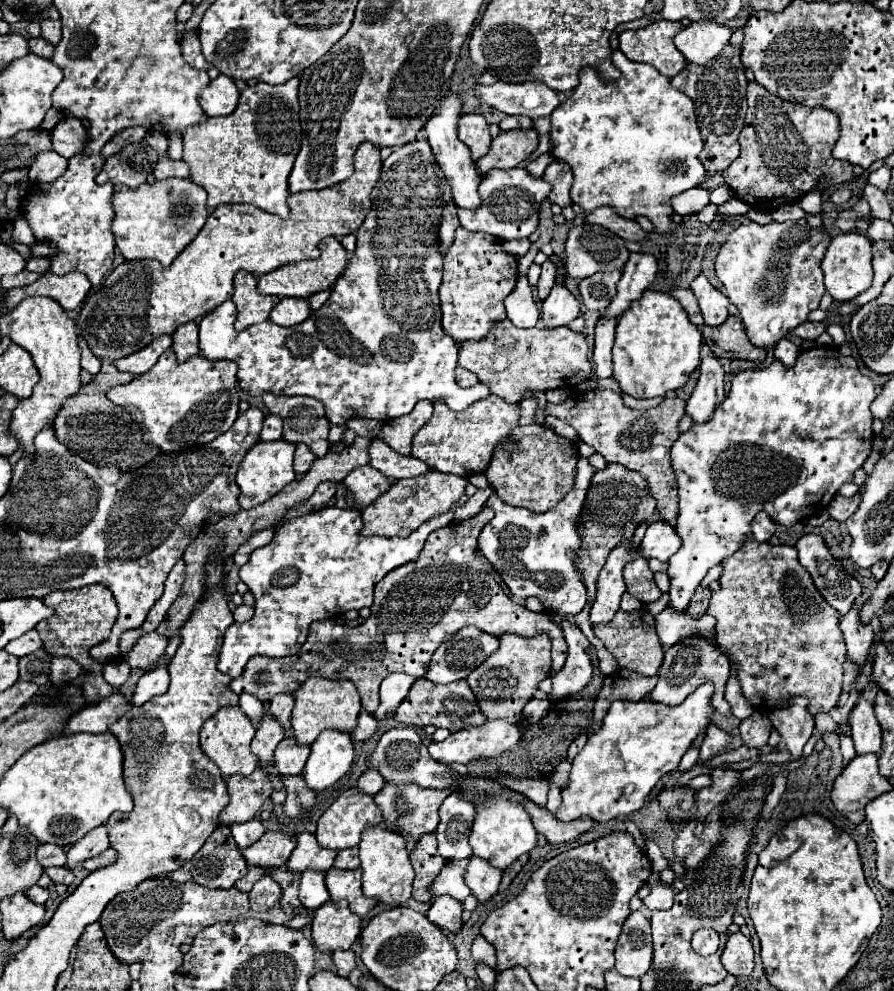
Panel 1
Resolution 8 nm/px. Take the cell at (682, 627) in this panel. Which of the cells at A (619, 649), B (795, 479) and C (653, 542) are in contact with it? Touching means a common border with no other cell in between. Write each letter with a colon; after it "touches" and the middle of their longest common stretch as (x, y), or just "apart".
A: touches (657, 634)
B: touches (676, 609)
C: apart

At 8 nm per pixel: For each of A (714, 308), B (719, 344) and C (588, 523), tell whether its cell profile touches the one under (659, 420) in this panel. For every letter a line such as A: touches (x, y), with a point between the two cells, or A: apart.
A: apart
B: apart
C: touches (641, 475)

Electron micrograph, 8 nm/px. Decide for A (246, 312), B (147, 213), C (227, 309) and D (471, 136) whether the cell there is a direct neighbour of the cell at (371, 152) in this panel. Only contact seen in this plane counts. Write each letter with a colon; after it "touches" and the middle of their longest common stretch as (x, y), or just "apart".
A: touches (236, 273)
B: touches (179, 254)
C: touches (370, 198)
D: apart

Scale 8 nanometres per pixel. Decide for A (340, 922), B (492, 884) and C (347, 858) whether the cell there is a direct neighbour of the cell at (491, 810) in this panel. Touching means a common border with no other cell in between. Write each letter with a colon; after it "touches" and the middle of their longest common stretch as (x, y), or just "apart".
A: apart
B: touches (487, 862)
C: apart

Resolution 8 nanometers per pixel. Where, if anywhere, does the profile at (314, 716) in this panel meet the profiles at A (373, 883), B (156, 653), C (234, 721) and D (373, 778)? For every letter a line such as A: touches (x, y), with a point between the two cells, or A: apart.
A: apart
B: apart
C: apart
D: apart

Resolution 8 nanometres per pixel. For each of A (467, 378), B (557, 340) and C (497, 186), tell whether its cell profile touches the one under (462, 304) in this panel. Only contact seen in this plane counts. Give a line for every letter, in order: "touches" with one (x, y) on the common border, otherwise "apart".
A: apart
B: touches (486, 335)
C: touches (493, 235)

